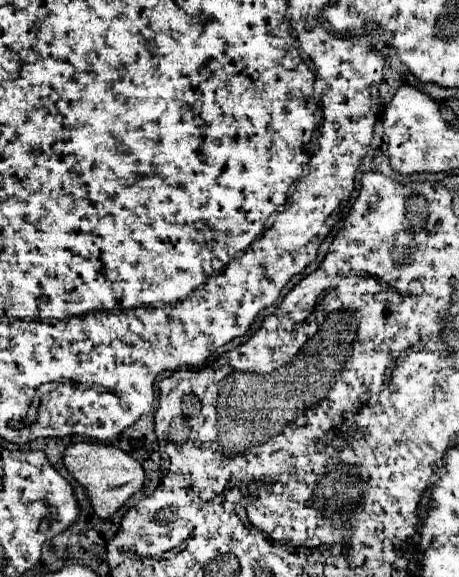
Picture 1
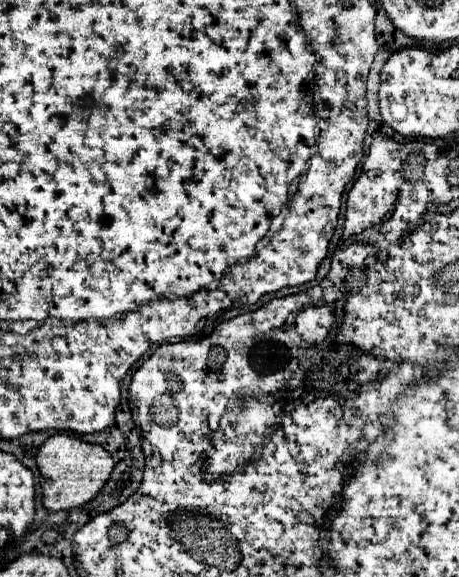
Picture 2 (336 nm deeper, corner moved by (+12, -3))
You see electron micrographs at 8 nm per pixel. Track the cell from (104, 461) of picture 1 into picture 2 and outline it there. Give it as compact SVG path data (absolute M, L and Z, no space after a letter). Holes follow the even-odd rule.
M54 435L46 439L38 449L36 463L42 475L40 483L44 489L44 507L50 511L84 507L102 491L114 469L114 461L104 447L80 441L70 435Z

